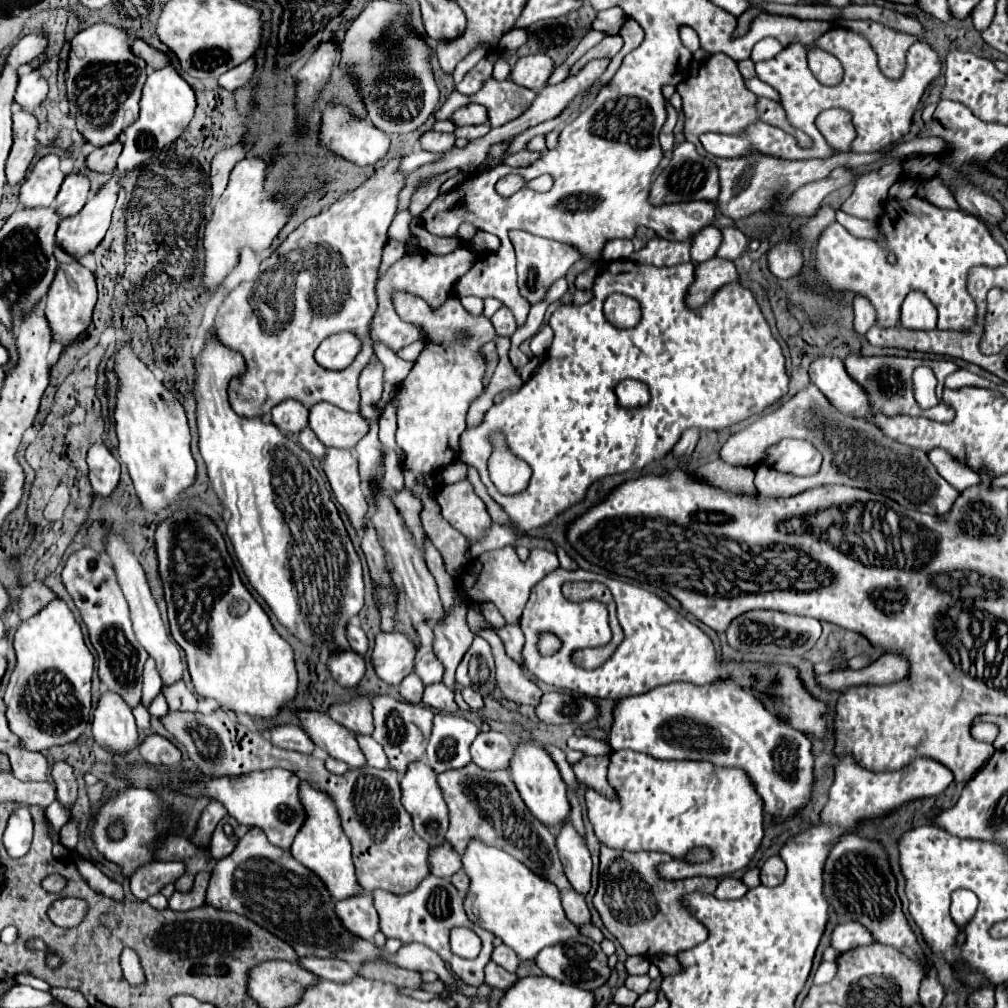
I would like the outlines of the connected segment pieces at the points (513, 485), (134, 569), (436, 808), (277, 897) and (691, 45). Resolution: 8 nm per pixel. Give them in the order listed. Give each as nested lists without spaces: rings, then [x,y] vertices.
[[[494,434],[492,442],[494,442],[494,452],[488,460],[487,468],[494,486],[502,494],[522,492],[528,486],[528,480],[532,474],[530,466],[524,460],[510,454],[502,434]]]
[[[108,536],[106,552],[108,552],[108,556],[110,556],[112,564],[114,564],[114,570],[116,570],[116,576],[118,576],[118,584],[120,584],[120,588],[122,588],[128,604],[130,604],[130,618],[132,618],[134,634],[136,634],[138,642],[156,660],[156,668],[158,668],[158,674],[160,674],[164,686],[172,686],[172,682],[180,682],[182,680],[180,650],[178,650],[178,644],[172,640],[172,636],[166,632],[166,628],[162,624],[158,606],[156,606],[156,602],[154,602],[152,594],[150,594],[148,580],[146,580],[146,574],[144,574],[142,566],[138,564],[138,560],[132,554],[130,546],[122,538],[118,538],[118,536]]]
[[[414,762],[408,766],[406,774],[402,776],[400,786],[402,786],[402,804],[414,820],[416,834],[420,834],[420,838],[424,838],[430,846],[442,844],[446,828],[448,828],[448,808],[442,800],[434,770],[426,762]]]
[[[250,828],[238,840],[236,850],[230,856],[216,862],[206,902],[214,908],[236,912],[254,920],[262,928],[286,940],[296,950],[298,956],[340,958],[352,966],[360,966],[362,962],[382,956],[388,962],[406,970],[416,970],[416,972],[432,970],[450,989],[456,987],[456,979],[449,970],[446,970],[442,958],[430,948],[422,944],[408,944],[402,946],[396,956],[390,956],[384,950],[376,950],[372,942],[360,940],[350,932],[346,932],[340,926],[334,914],[334,904],[330,900],[330,894],[318,880],[318,876],[312,874],[308,868],[300,866],[290,852],[272,846],[260,828]]]
[[[688,26],[680,28],[680,38],[682,38],[684,46],[686,46],[690,52],[696,52],[696,50],[700,48],[700,44],[698,44],[698,34],[696,34],[692,28],[688,28]]]

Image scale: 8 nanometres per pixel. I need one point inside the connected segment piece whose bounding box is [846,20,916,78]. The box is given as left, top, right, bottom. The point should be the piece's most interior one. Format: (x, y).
(890, 45)

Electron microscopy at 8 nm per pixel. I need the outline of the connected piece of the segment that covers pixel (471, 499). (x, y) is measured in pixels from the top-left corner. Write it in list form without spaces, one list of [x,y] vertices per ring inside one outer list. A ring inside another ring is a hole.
[[[464,478],[460,482],[442,484],[436,492],[442,516],[460,530],[470,542],[476,542],[490,526],[490,514],[472,484]]]

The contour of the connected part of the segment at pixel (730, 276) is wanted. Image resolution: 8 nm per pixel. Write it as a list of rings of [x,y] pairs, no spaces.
[[[718,257],[699,264],[695,273],[695,280],[686,296],[688,306],[704,304],[710,298],[712,290],[718,290],[720,286],[738,280],[738,272],[734,268],[734,263]]]

